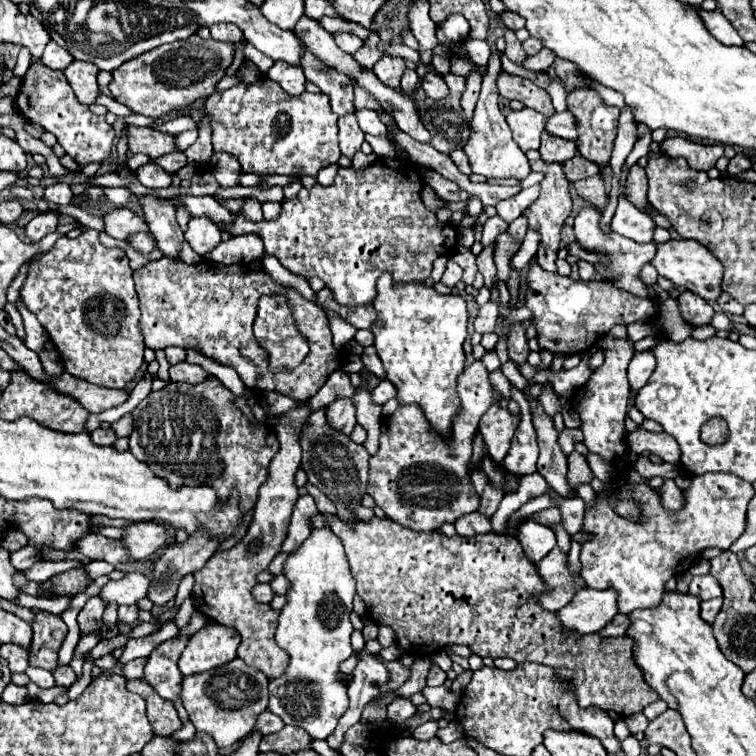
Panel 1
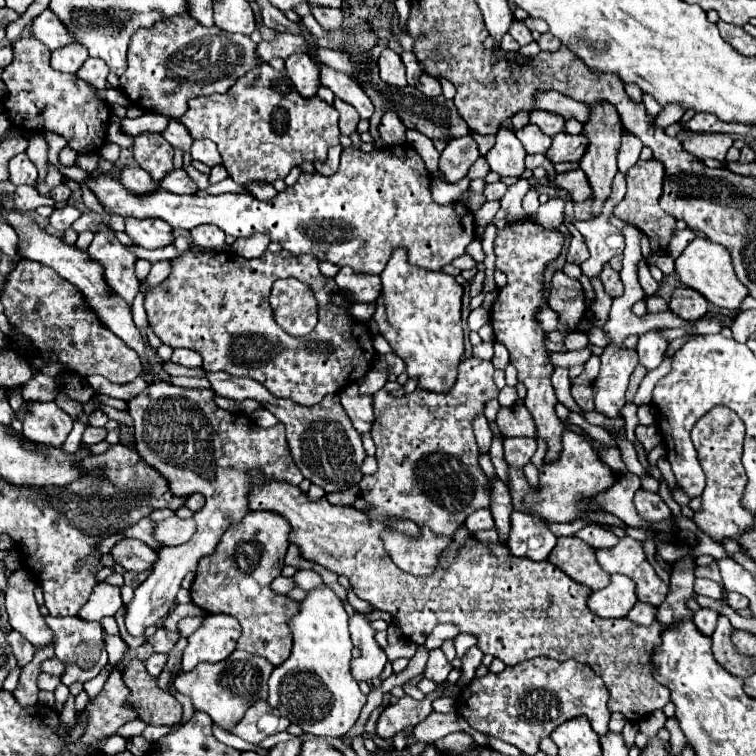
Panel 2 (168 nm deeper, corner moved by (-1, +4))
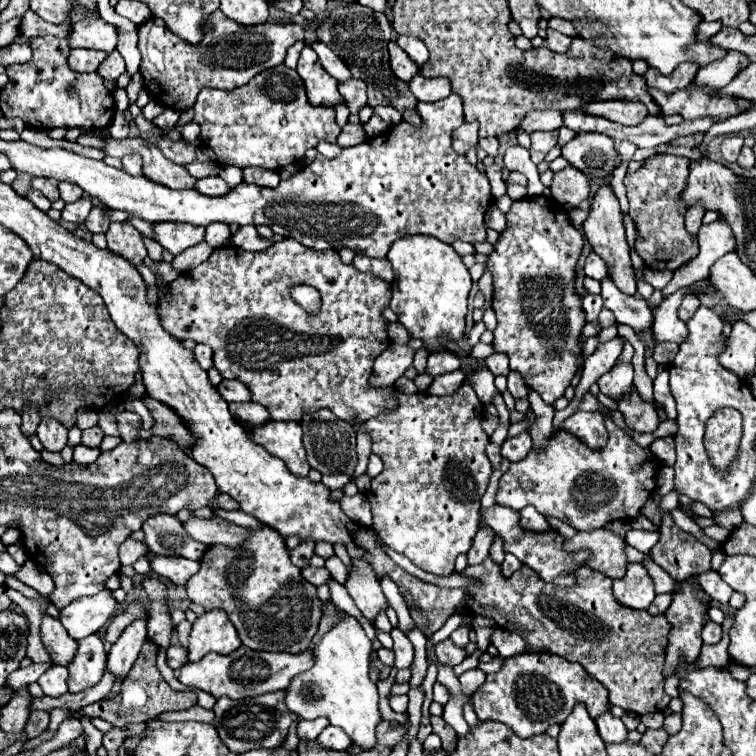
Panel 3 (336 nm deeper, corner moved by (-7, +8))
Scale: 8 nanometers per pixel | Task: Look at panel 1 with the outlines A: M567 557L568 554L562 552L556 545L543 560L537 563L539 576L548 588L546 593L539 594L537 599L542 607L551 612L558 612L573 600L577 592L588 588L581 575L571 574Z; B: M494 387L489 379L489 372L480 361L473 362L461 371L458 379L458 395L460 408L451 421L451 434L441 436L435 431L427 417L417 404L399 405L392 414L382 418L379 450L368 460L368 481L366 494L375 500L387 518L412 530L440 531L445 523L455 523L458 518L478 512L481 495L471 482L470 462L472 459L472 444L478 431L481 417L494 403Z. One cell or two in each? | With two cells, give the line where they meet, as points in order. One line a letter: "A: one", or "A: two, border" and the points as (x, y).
A: one
B: one

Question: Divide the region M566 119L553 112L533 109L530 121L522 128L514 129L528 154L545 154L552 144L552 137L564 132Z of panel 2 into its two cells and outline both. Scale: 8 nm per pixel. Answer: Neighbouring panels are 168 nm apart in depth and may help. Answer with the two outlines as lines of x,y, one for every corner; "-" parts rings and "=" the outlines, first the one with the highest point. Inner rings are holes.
533,109
528,122
540,127
542,132
547,134
548,137
553,137
560,132
564,132
566,119
563,119
563,116
558,114
553,114
553,112
=
528,122
522,128
514,129
514,132
528,154
545,154
552,144
552,137
544,134
536,124

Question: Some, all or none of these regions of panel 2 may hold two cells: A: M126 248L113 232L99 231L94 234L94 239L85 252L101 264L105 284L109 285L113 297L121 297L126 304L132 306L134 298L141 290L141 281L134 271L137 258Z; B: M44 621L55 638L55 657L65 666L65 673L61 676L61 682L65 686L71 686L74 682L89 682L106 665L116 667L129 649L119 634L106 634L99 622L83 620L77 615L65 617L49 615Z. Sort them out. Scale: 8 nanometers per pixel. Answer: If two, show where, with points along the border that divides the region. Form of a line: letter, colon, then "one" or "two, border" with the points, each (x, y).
A: one
B: two, border (105, 633), (103, 641), (108, 664)

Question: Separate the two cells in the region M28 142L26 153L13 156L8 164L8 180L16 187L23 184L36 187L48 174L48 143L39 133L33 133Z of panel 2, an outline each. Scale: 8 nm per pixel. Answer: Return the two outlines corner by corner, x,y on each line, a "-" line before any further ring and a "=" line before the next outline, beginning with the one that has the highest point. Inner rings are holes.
33,133
28,139
28,149
26,154
30,161
36,166
38,172
37,184
42,184
48,174
48,143
44,140
44,137
39,133
=
26,153
13,156
8,164
9,181
16,187
23,184
37,186
38,172

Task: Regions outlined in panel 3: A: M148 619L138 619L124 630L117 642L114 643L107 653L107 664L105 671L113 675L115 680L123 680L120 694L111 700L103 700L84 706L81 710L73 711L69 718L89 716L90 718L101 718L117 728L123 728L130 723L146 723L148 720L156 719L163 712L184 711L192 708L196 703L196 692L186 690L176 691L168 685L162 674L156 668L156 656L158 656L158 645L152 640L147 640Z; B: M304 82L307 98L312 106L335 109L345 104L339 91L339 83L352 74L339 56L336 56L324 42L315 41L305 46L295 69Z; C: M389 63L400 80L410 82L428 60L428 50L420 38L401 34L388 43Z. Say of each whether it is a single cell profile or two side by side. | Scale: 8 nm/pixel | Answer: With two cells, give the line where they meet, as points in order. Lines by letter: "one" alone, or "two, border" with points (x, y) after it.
A: two, border (146, 639), (141, 644), (135, 662), (124, 680)
B: two, border (309, 45), (322, 67), (338, 83)
C: two, border (394, 39), (395, 43), (419, 68)

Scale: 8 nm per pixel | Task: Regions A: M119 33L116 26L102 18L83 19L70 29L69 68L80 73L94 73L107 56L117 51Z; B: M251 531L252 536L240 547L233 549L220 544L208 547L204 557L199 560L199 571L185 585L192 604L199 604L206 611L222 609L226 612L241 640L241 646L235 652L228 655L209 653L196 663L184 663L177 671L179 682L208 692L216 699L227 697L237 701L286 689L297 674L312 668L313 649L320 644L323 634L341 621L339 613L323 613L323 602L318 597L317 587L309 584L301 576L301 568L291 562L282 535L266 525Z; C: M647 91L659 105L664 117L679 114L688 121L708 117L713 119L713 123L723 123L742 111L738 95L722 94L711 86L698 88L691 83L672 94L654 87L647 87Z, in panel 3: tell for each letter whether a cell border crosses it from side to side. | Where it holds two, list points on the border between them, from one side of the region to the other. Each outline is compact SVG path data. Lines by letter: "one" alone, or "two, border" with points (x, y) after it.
A: two, border (71, 49), (100, 49), (108, 54)
B: two, border (323, 613), (317, 631), (307, 648), (302, 651), (289, 653), (252, 649), (241, 645)
C: one

